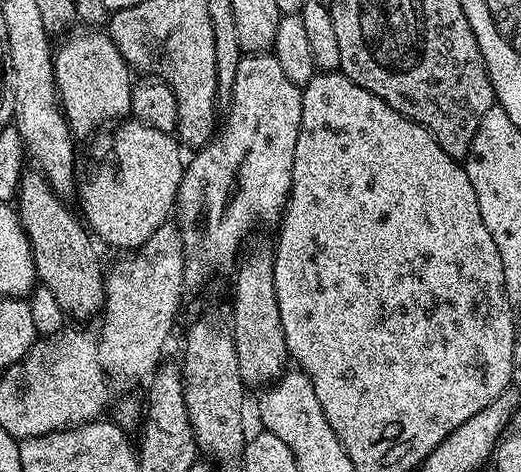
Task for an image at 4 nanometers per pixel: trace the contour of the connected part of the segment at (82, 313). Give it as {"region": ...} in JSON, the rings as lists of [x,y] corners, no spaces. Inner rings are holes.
{"region":[[[23,172],[22,182],[18,185],[16,212],[32,247],[37,280],[52,291],[67,318],[74,320],[75,317],[78,323],[89,322],[101,314],[102,304],[106,301],[106,281],[102,261],[98,258],[99,246],[76,213],[74,218],[73,211],[66,206],[69,204],[54,194],[53,187],[41,172],[33,172]]]}

